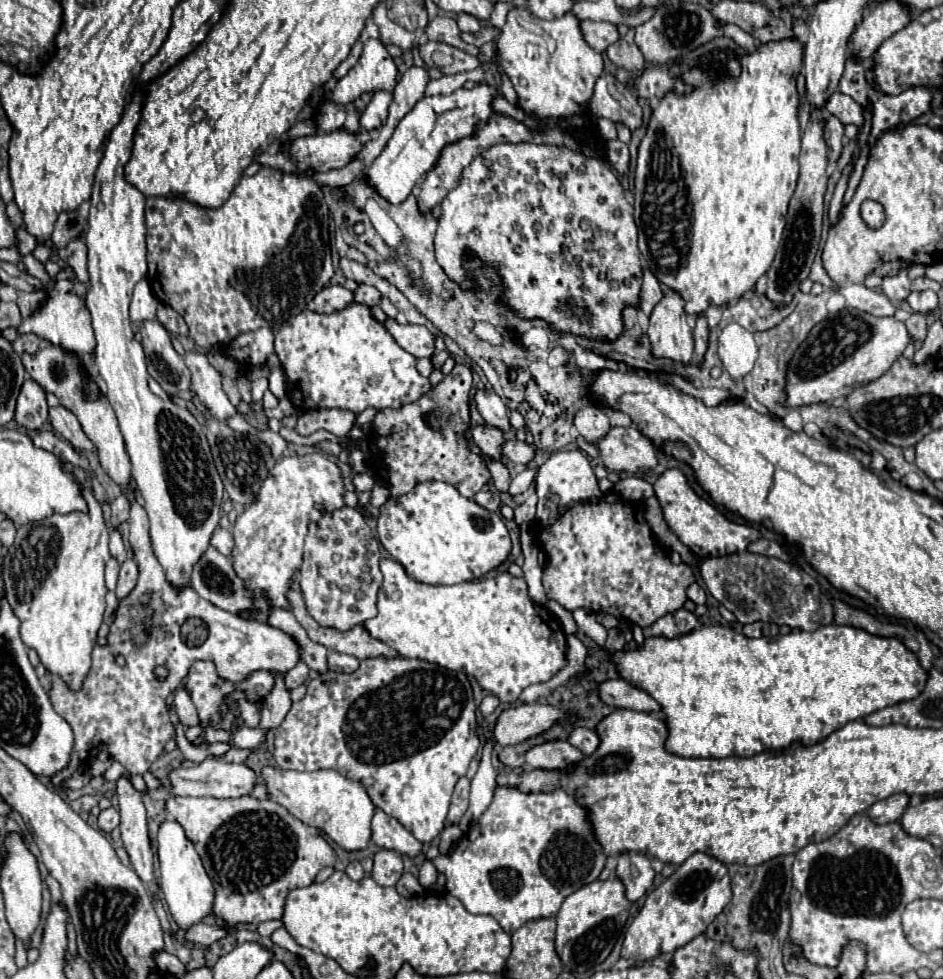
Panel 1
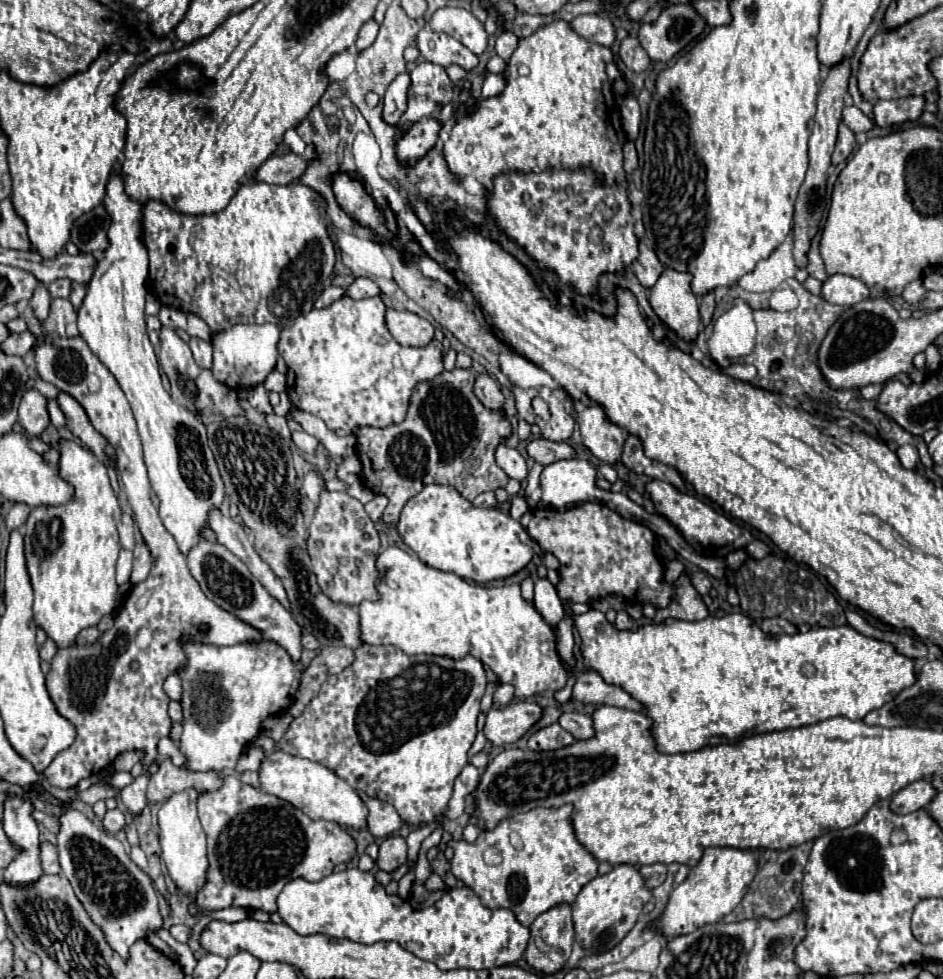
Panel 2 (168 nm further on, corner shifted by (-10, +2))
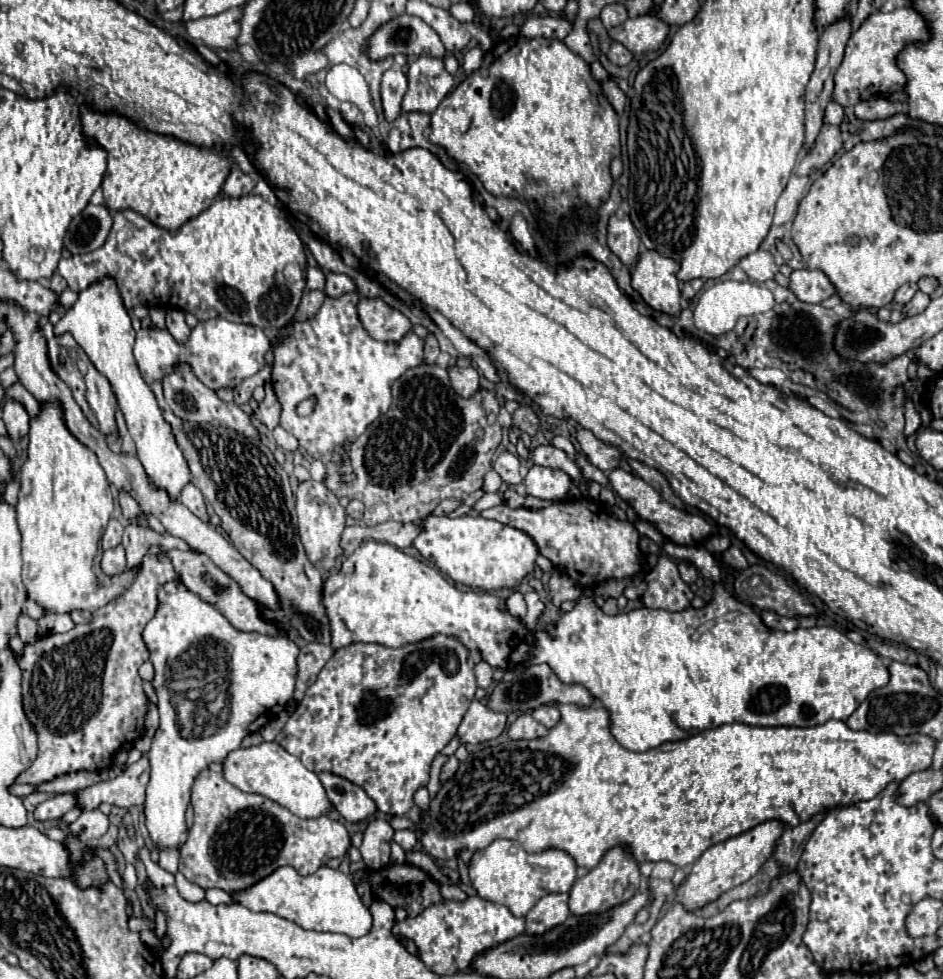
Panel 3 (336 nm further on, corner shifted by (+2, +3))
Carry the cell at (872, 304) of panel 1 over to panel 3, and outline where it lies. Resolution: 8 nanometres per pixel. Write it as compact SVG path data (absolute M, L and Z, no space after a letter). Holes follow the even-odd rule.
M798 269L792 271L788 289L806 303L822 303L824 299L834 295L834 287L830 279L822 271L810 271L810 269Z

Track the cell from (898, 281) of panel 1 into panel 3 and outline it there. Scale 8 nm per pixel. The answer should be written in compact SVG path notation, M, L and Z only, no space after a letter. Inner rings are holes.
M906 283L906 285L902 285L902 287L896 291L896 295L894 295L894 303L898 303L898 305L908 303L908 301L914 297L916 291L918 291L918 285L916 285L916 283Z

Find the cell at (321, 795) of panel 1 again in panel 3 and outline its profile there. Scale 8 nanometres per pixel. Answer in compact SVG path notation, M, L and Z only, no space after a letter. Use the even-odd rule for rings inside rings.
M264 741L254 747L234 749L234 751L230 751L230 755L226 755L222 767L224 767L224 771L222 771L224 779L228 783L232 783L234 787L238 787L246 793L264 795L264 797L280 803L282 807L286 807L288 811L292 811L298 817L304 817L304 819L320 817L320 815L326 815L332 807L318 775L308 771L300 763L298 757L290 755L276 741L270 741L270 743Z

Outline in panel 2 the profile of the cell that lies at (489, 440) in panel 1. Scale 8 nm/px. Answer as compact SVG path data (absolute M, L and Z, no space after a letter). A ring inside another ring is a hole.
M504 442L498 444L496 448L496 462L498 466L510 476L510 478L516 478L516 480L524 480L528 470L526 470L526 460L518 454L518 450L506 446Z

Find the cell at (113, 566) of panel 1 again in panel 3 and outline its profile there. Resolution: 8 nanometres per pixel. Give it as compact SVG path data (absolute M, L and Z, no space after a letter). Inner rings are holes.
M118 545L118 547L114 547L114 549L104 551L100 565L102 565L102 571L104 571L106 575L118 575L118 573L122 573L122 571L126 569L124 547Z

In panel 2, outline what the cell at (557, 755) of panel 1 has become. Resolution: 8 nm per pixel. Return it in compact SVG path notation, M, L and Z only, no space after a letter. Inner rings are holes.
M560 724L542 728L528 738L528 748L536 750L536 752L558 750L558 748L566 748L570 744L574 744L574 736L570 736L570 732L566 732Z

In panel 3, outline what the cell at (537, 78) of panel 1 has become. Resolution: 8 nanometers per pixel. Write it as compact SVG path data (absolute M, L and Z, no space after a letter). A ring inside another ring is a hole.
M516 35L516 37L510 37L510 39L498 41L490 51L486 51L480 69L470 73L454 91L450 91L450 95L446 95L446 99L442 99L438 109L432 113L430 141L442 145L456 161L466 163L472 169L472 173L476 173L478 179L484 183L486 191L492 193L494 197L516 197L516 199L526 201L528 207L532 209L532 213L536 213L536 209L538 209L544 215L548 215L550 219L560 219L560 217L570 215L570 205L572 205L572 211L574 211L576 205L582 205L582 203L586 203L586 207L590 207L590 209L598 209L610 197L610 189L612 189L610 161L620 155L618 119L620 119L618 113L606 101L600 83L592 79L590 67L580 55L572 53L558 39L526 39L522 35Z

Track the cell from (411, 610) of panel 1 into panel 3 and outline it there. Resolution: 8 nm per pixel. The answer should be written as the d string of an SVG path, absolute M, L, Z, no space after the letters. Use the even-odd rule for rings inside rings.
M378 541L360 543L358 551L354 551L352 557L346 557L340 563L340 567L328 573L328 577L322 581L322 605L330 621L334 649L346 647L356 641L380 643L386 647L402 647L408 643L428 639L436 633L444 633L450 637L458 637L468 649L478 649L482 653L482 659L490 663L494 669L496 667L508 669L522 663L534 645L532 631L528 631L520 619L512 617L506 611L504 599L486 591L458 589L456 585L446 581L438 569L416 557L402 553L398 547L390 543Z

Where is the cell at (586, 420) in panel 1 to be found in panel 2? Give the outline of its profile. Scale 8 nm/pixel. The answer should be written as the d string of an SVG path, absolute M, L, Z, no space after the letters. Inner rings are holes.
M598 404L586 406L578 414L578 426L582 432L584 446L602 462L614 464L624 446L624 432L606 416Z

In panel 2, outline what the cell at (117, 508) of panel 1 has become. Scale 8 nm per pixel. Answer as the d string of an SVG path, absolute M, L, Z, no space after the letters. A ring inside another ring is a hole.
M122 516L120 524L118 524L118 532L120 532L120 544L126 550L134 548L134 520L132 516Z

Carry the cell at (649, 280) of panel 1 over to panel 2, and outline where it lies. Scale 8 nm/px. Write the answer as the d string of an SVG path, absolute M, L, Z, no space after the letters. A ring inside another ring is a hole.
M640 242L640 256L638 256L638 260L634 262L632 270L634 270L636 278L640 280L640 284L642 284L646 290L650 290L650 288L658 282L658 276L662 276L664 266L660 264L658 256L654 254L654 250L646 248L646 246Z

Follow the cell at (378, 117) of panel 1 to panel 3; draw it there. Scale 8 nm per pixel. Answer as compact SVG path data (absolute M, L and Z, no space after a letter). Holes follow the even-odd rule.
M392 67L384 73L382 77L382 107L384 107L384 117L388 121L394 121L402 107L402 97L406 93L406 87L408 87L408 79L404 75L404 71Z

